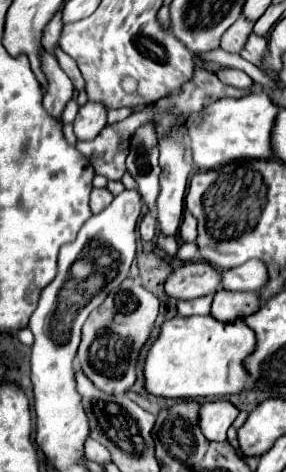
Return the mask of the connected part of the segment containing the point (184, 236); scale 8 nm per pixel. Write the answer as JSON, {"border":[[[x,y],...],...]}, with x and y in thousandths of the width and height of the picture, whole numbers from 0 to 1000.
{"border":[[[643,451],[636,477],[629,477],[629,506],[636,511],[685,511],[692,502],[692,468],[664,451]]]}

